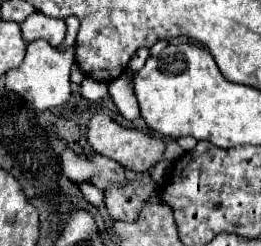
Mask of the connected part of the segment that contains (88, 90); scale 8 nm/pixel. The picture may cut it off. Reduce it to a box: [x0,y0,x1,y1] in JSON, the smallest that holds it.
[81,79,107,101]

